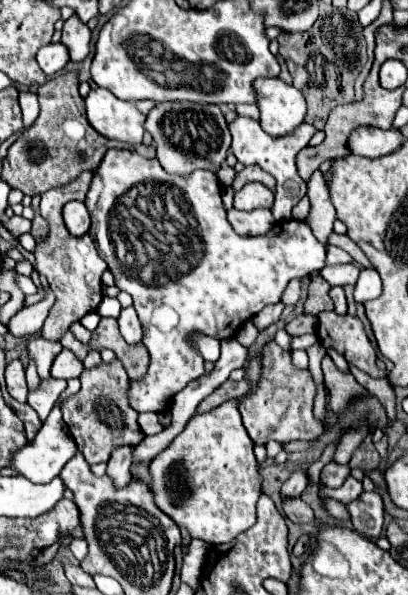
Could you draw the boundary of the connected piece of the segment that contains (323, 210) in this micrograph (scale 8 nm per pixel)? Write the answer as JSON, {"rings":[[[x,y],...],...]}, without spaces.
{"rings":[[[314,171],[312,179],[308,181],[308,197],[312,203],[308,221],[310,227],[316,235],[318,241],[322,241],[322,245],[328,247],[328,237],[332,235],[332,225],[336,221],[336,211],[332,207],[332,203],[328,201],[328,193],[326,193],[326,183],[322,179],[322,171]]]}

